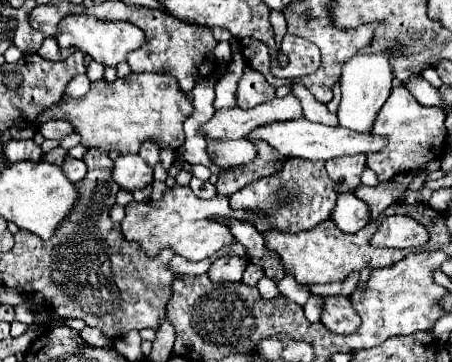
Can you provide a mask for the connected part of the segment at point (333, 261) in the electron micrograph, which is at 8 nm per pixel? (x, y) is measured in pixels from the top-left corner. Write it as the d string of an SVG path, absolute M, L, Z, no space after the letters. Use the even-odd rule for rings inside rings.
M323 221L311 231L301 231L297 235L291 233L279 233L279 231L265 231L265 243L271 251L277 251L285 271L291 271L297 279L297 283L303 285L315 285L315 283L331 283L331 281L343 281L351 273L359 273L365 267L379 269L397 263L405 257L411 249L381 249L371 245L371 237L375 233L375 223L363 227L359 233L347 235L339 233L335 229L333 221Z

